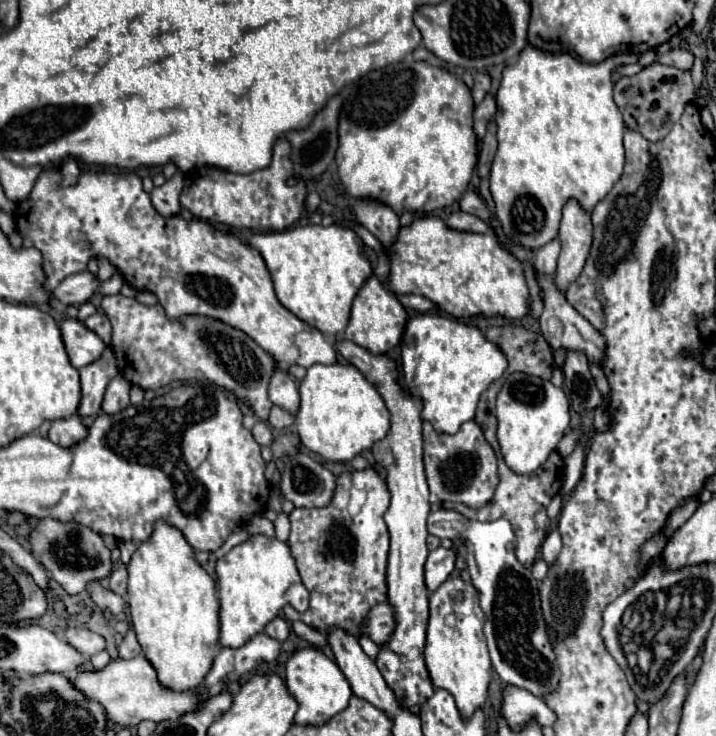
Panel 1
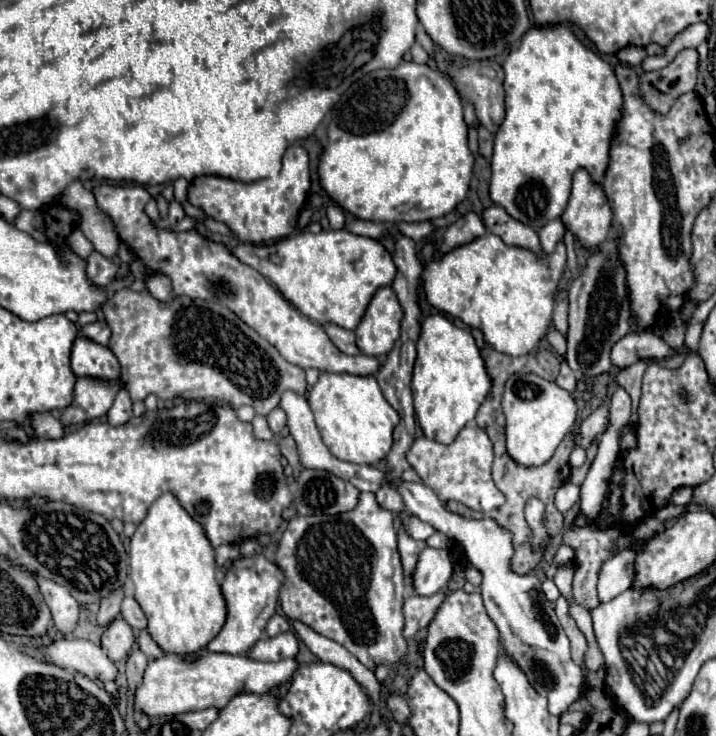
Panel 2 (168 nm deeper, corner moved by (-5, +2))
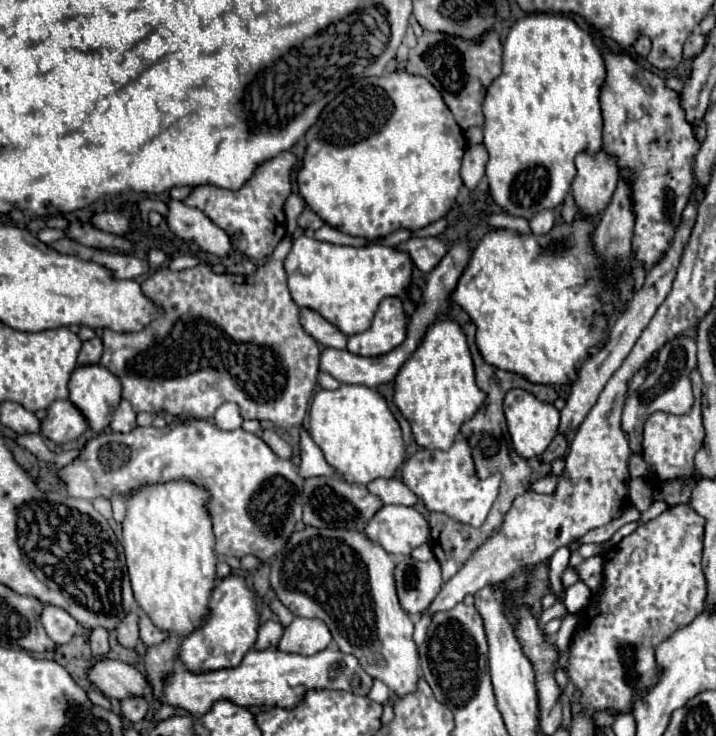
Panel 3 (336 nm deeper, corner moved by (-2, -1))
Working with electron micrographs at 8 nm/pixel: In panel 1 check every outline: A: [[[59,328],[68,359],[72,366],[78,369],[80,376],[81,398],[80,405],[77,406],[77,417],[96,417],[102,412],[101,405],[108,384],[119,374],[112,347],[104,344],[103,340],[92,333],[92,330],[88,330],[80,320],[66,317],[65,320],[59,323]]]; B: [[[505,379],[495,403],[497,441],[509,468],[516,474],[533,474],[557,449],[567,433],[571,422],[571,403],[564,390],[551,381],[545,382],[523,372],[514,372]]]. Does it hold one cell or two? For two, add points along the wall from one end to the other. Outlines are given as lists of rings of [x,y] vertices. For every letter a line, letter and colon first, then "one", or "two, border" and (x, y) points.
A: two, border (107, 345), (97, 359), (78, 369)
B: one

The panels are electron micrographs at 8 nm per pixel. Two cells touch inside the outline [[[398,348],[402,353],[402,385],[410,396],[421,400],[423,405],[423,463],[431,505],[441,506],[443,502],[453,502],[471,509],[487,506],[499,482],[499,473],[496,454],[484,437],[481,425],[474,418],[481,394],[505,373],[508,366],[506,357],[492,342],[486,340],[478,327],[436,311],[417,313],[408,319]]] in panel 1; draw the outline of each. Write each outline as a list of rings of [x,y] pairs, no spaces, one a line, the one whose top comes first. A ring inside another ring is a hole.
[[[436,311],[417,313],[408,319],[398,348],[402,353],[402,385],[410,396],[421,400],[423,421],[430,422],[437,434],[456,434],[464,422],[473,420],[481,394],[503,376],[508,366],[504,354],[486,340],[478,327],[469,325],[466,320],[453,319]]]
[[[423,421],[423,463],[429,486],[429,501],[442,505],[453,502],[480,509],[488,505],[499,482],[496,454],[476,421],[464,422],[456,434],[437,434],[432,424]]]

